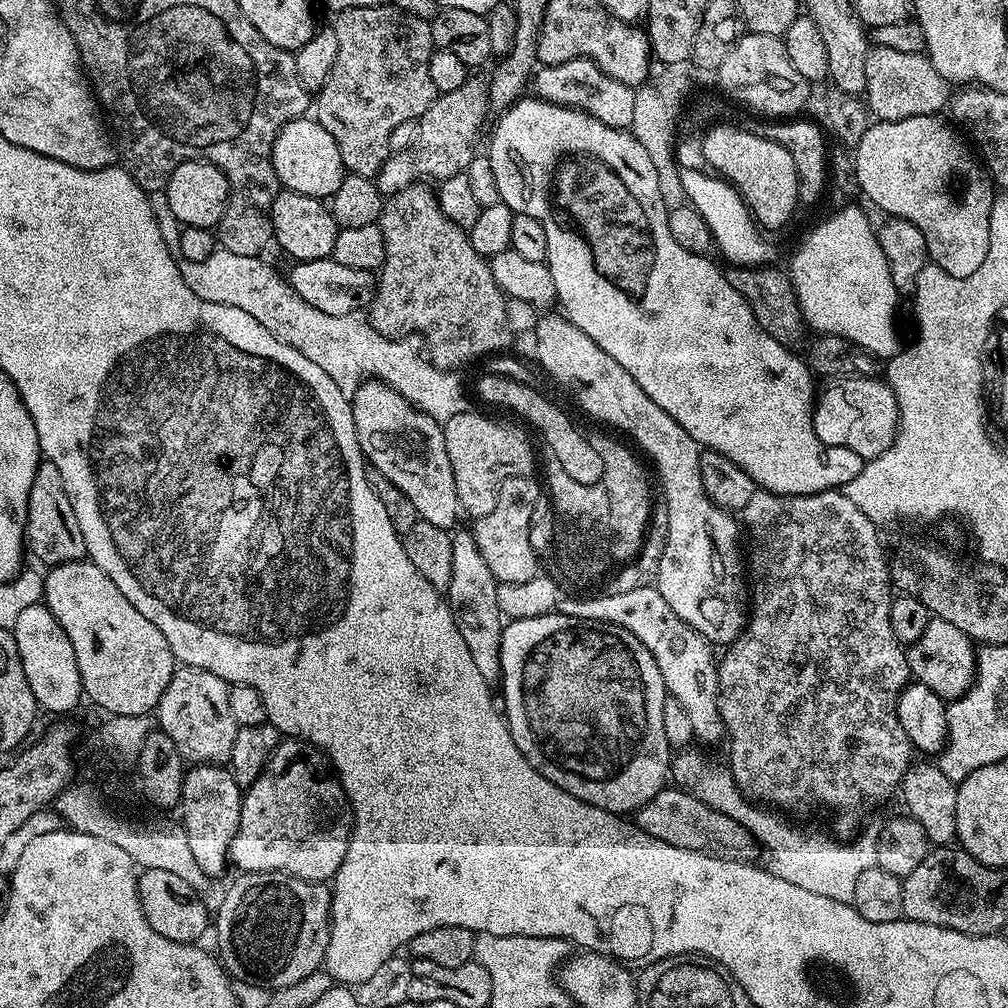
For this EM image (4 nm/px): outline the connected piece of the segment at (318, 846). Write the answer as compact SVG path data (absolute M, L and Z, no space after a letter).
M299 738L285 739L272 752L272 757L268 759L268 764L258 774L258 778L243 793L240 802L240 821L238 830L232 839L232 845L228 851L228 859L233 865L237 864L240 872L281 872L294 878L303 880L315 880L317 882L328 882L335 877L336 871L342 866L342 858L346 858L348 843L352 837L352 807L348 805L348 795L344 792L344 787L340 785L340 778L336 775L329 759L320 749Z

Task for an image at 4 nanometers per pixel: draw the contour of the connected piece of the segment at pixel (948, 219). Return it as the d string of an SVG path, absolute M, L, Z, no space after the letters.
M934 115L871 123L862 141L855 145L855 169L863 195L886 210L888 216L903 216L918 226L926 239L929 259L951 277L958 277L968 275L981 265L976 250L991 249L989 228L996 188L975 153L970 152L971 147L963 135L942 119Z

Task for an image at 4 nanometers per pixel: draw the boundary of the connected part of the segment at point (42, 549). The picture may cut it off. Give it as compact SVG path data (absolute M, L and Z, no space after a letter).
M41 459L38 470L34 474L34 482L30 482L30 498L24 538L27 551L44 566L55 566L85 559L86 542L82 538L82 530L78 527L78 518L74 518L74 506L70 506L70 494L66 494L66 486L62 483L62 474L54 462Z

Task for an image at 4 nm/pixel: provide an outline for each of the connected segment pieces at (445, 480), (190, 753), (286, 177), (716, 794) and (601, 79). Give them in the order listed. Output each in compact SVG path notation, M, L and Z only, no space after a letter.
M365 379L356 389L356 395L351 397L352 413L354 414L354 430L358 434L358 443L364 451L365 461L371 467L382 470L410 502L414 502L414 510L421 520L428 520L439 528L451 529L456 520L458 505L454 490L454 470L450 470L450 457L446 454L446 438L441 421L430 418L425 412L415 408L398 390L381 380Z
M180 666L154 709L159 731L166 733L170 742L174 742L178 754L189 765L227 765L230 750L234 750L237 729L230 714L229 687L225 680L218 678L218 674L210 674L210 670Z
M314 118L291 120L286 127L281 128L272 147L272 161L276 177L287 191L317 198L331 198L335 195L346 175L342 154L338 154L338 142L334 142L334 138L330 138L328 131Z
M680 750L675 753L670 765L670 776L679 787L686 792L691 792L706 806L734 818L748 828L750 834L755 837L755 843L760 848L764 847L764 856L768 871L774 873L778 878L786 878L786 882L794 882L794 886L802 886L802 890L811 890L813 894L822 894L822 898L834 898L834 902L851 904L854 898L854 886L858 882L858 874L862 870L873 867L876 863L876 836L860 836L849 844L839 844L832 836L823 836L820 832L807 832L796 824L787 820L787 815L773 810L768 806L757 806L753 801L741 792L740 787L734 782L731 767L723 759L715 760L704 752L692 752L693 750Z
M571 60L561 64L546 64L534 72L535 95L551 104L562 104L566 108L581 108L586 114L606 122L606 126L631 129L636 88L618 82L606 74L593 60Z

